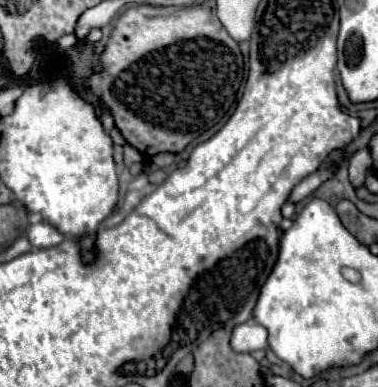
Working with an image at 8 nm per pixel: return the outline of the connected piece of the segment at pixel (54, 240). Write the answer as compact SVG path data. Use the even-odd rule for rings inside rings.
M38 222L28 228L28 238L34 248L52 248L64 240L64 234L60 234L60 230L48 222Z

